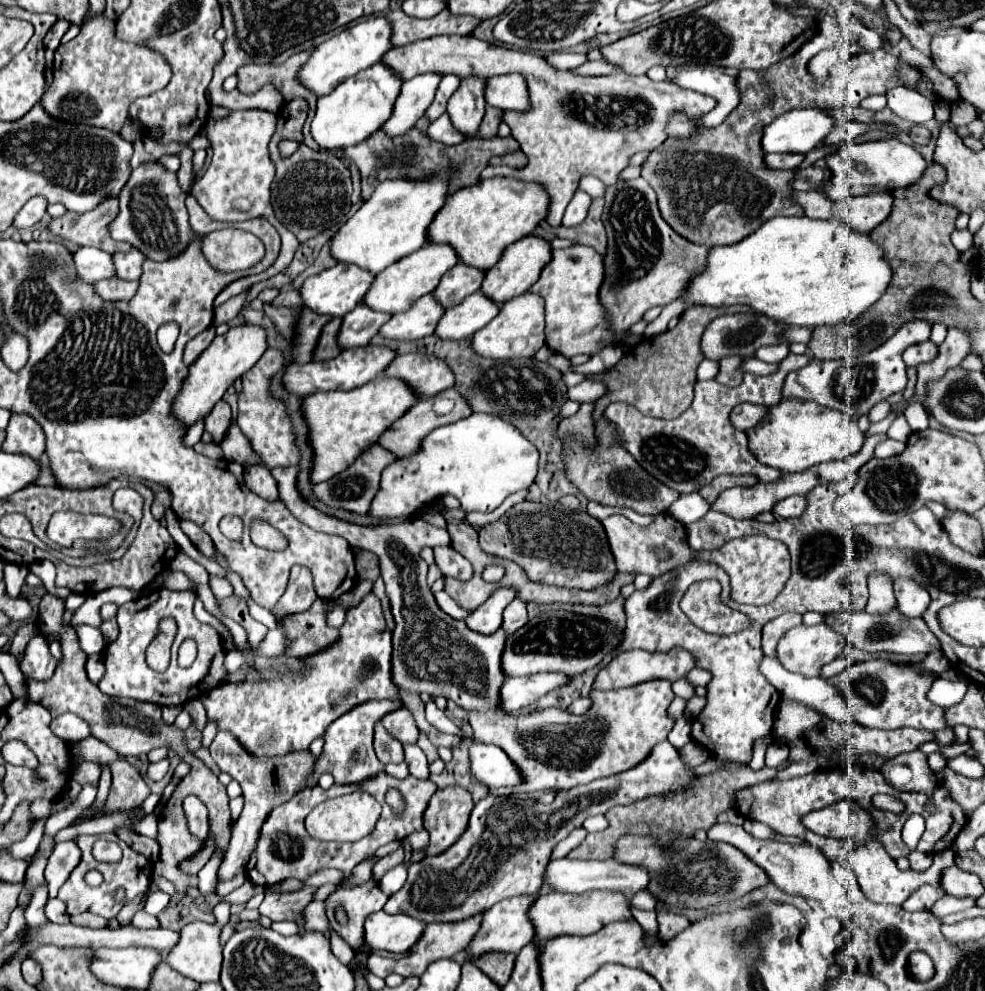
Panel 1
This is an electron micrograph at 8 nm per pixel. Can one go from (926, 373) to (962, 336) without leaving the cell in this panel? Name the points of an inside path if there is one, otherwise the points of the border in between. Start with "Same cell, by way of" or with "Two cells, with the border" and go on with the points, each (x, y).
Same cell, by way of (927, 373), (943, 364)

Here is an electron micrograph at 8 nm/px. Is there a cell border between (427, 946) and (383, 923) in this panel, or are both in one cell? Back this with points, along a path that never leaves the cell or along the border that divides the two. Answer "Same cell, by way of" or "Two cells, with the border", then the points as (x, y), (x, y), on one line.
Two cells, with the border (410, 951), (415, 946), (415, 943), (418, 943), (419, 939), (422, 938), (423, 933), (426, 929), (426, 924)

